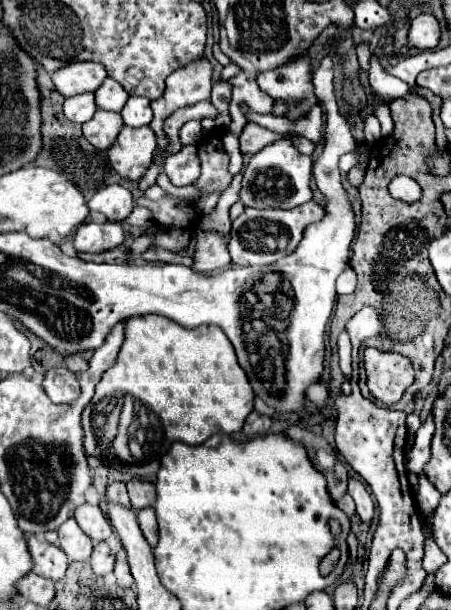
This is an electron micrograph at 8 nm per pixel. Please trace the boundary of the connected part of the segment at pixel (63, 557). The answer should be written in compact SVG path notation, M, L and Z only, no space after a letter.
M31 538L29 552L33 556L33 564L35 564L33 572L35 574L51 578L51 580L61 580L65 576L65 570L69 566L69 558L61 548L49 544L47 540Z

